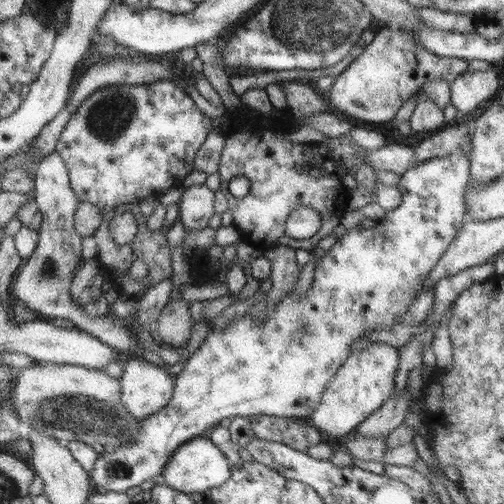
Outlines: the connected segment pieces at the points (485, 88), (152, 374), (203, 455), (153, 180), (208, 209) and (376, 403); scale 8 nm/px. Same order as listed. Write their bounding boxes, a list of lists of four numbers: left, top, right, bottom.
[[451,70,500,117],[121,356,175,421],[159,437,232,494],[55,80,212,211],[179,183,215,232],[309,342,399,439]]

